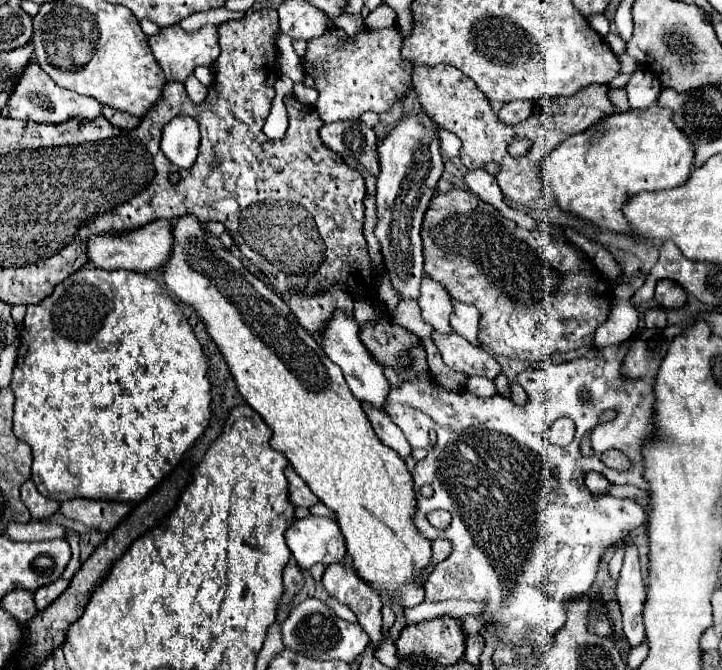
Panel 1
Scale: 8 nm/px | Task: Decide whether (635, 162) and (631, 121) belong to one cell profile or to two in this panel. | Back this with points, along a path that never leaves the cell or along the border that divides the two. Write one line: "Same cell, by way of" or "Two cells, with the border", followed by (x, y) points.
Same cell, by way of (630, 142)

